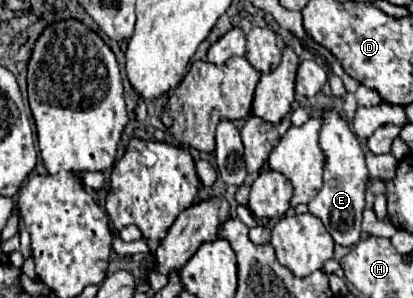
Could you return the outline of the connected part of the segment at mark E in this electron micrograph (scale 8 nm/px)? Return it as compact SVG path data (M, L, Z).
M321 109L321 131L319 131L319 147L325 153L323 167L323 189L309 203L309 213L319 217L333 237L335 243L343 247L351 247L361 239L361 211L365 209L365 177L367 165L361 151L361 143L355 133L349 129L349 123L331 109Z

